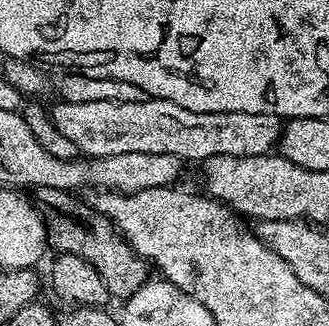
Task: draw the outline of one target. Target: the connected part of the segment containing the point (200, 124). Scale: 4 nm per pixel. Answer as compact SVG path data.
M157 97L145 99L138 103L122 103L121 101L99 101L98 103L70 103L69 101L57 100L56 106L51 106L50 116L54 127L58 127L58 131L62 131L62 135L66 135L66 139L70 139L70 143L74 143L74 147L85 158L98 158L112 155L123 155L131 152L142 152L149 155L174 155L180 157L184 163L196 161L203 163L208 157L212 156L258 156L263 153L271 154L274 146L280 140L280 131L282 128L281 118L274 115L266 115L265 113L243 113L242 111L226 111L225 113L199 113L198 111L186 111L186 107L178 107L178 103L170 103L163 101Z

